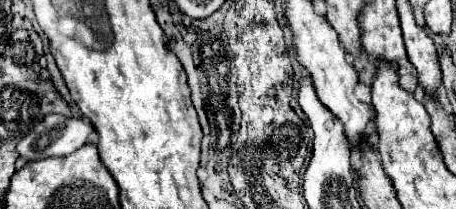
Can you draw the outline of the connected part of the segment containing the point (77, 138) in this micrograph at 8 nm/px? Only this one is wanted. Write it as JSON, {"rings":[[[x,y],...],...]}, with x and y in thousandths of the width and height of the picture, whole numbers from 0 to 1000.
{"rings":[[[107,541],[99,579],[42,675],[42,742],[59,770],[138,751],[182,703],[200,627],[204,598],[182,569]]]}

